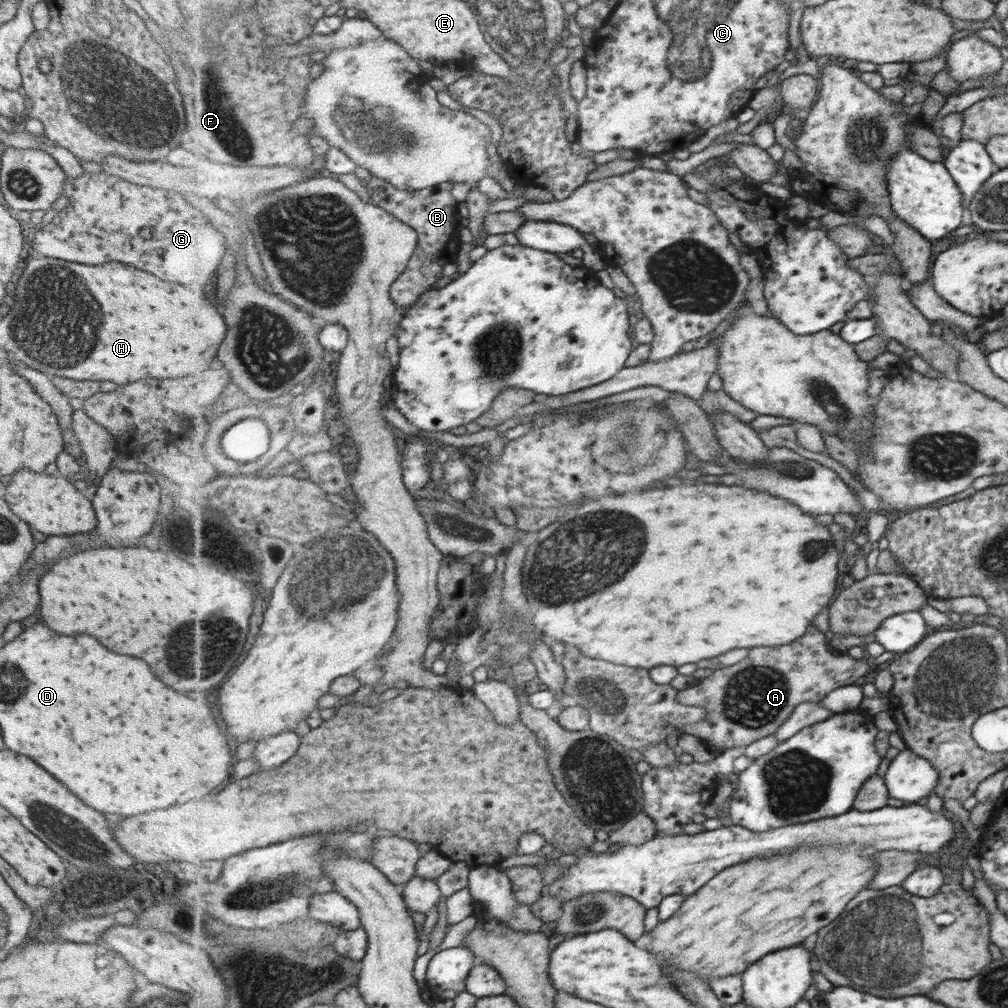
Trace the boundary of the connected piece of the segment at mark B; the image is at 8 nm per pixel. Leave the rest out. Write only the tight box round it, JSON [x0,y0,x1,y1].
[366,176,461,308]

